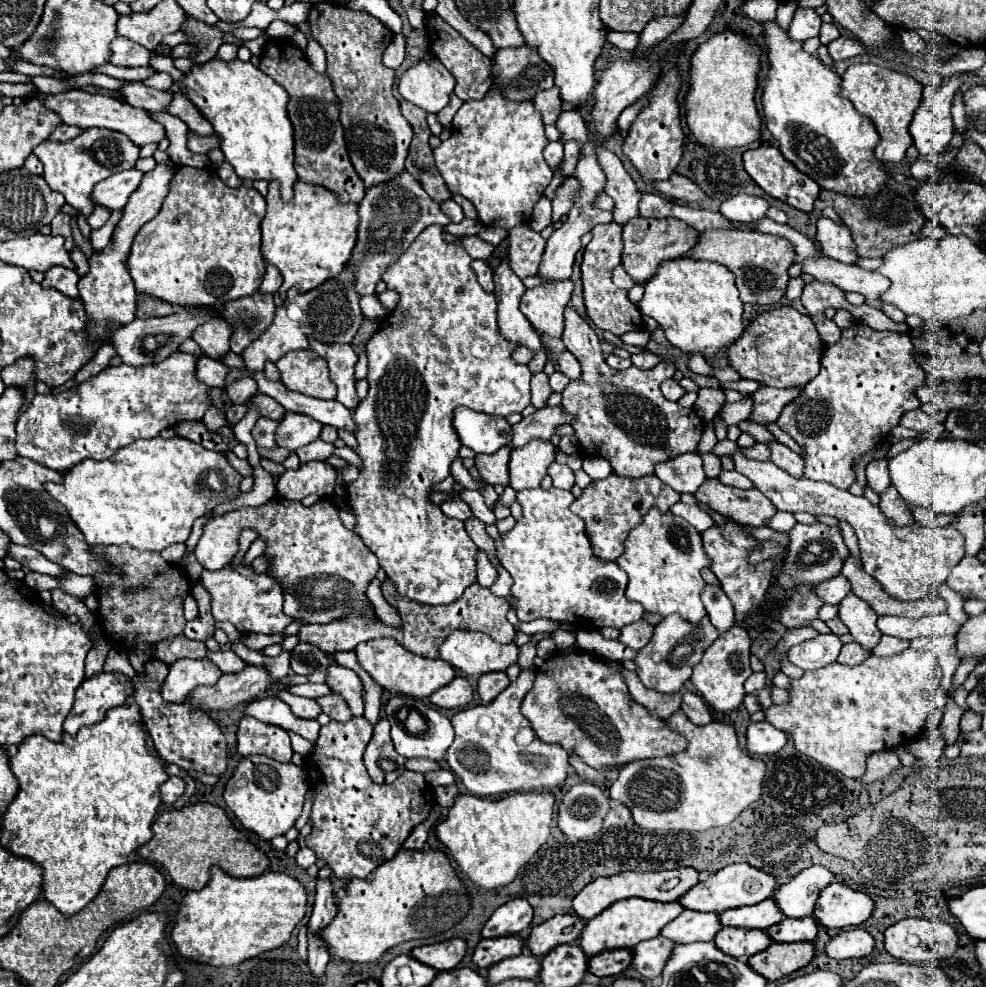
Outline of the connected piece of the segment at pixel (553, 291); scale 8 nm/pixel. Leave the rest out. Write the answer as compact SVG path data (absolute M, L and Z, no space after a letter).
M555 281L555 285L539 285L533 289L527 289L521 297L521 313L531 321L531 325L549 335L549 337L561 337L563 333L563 311L571 299L573 283L567 281Z

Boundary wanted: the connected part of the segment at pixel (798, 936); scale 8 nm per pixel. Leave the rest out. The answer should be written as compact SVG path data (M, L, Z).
M801 917L801 919L783 919L771 927L765 929L765 933L773 941L813 941L817 937L819 925L813 917Z

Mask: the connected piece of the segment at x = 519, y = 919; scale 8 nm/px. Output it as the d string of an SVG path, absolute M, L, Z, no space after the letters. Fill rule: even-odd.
M511 899L509 903L501 905L491 919L483 925L481 937L495 939L495 937L507 937L507 935L521 935L525 929L531 927L533 909L525 899Z

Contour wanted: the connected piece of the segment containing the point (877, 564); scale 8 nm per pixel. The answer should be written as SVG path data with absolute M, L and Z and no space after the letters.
M737 449L731 453L735 471L749 477L755 487L769 497L769 501L777 507L777 511L805 511L811 515L831 515L837 519L845 519L851 523L851 527L857 533L859 549L861 549L861 561L865 571L875 577L881 587L903 601L915 601L921 597L927 597L931 593L931 587L935 583L943 583L947 579L947 573L953 565L957 565L963 559L963 535L953 527L923 527L921 523L913 525L893 525L877 505L871 505L865 497L855 497L849 491L837 489L831 483L823 481L811 481L811 479L795 479L783 469L779 469L773 461L751 461L743 457L743 453Z

